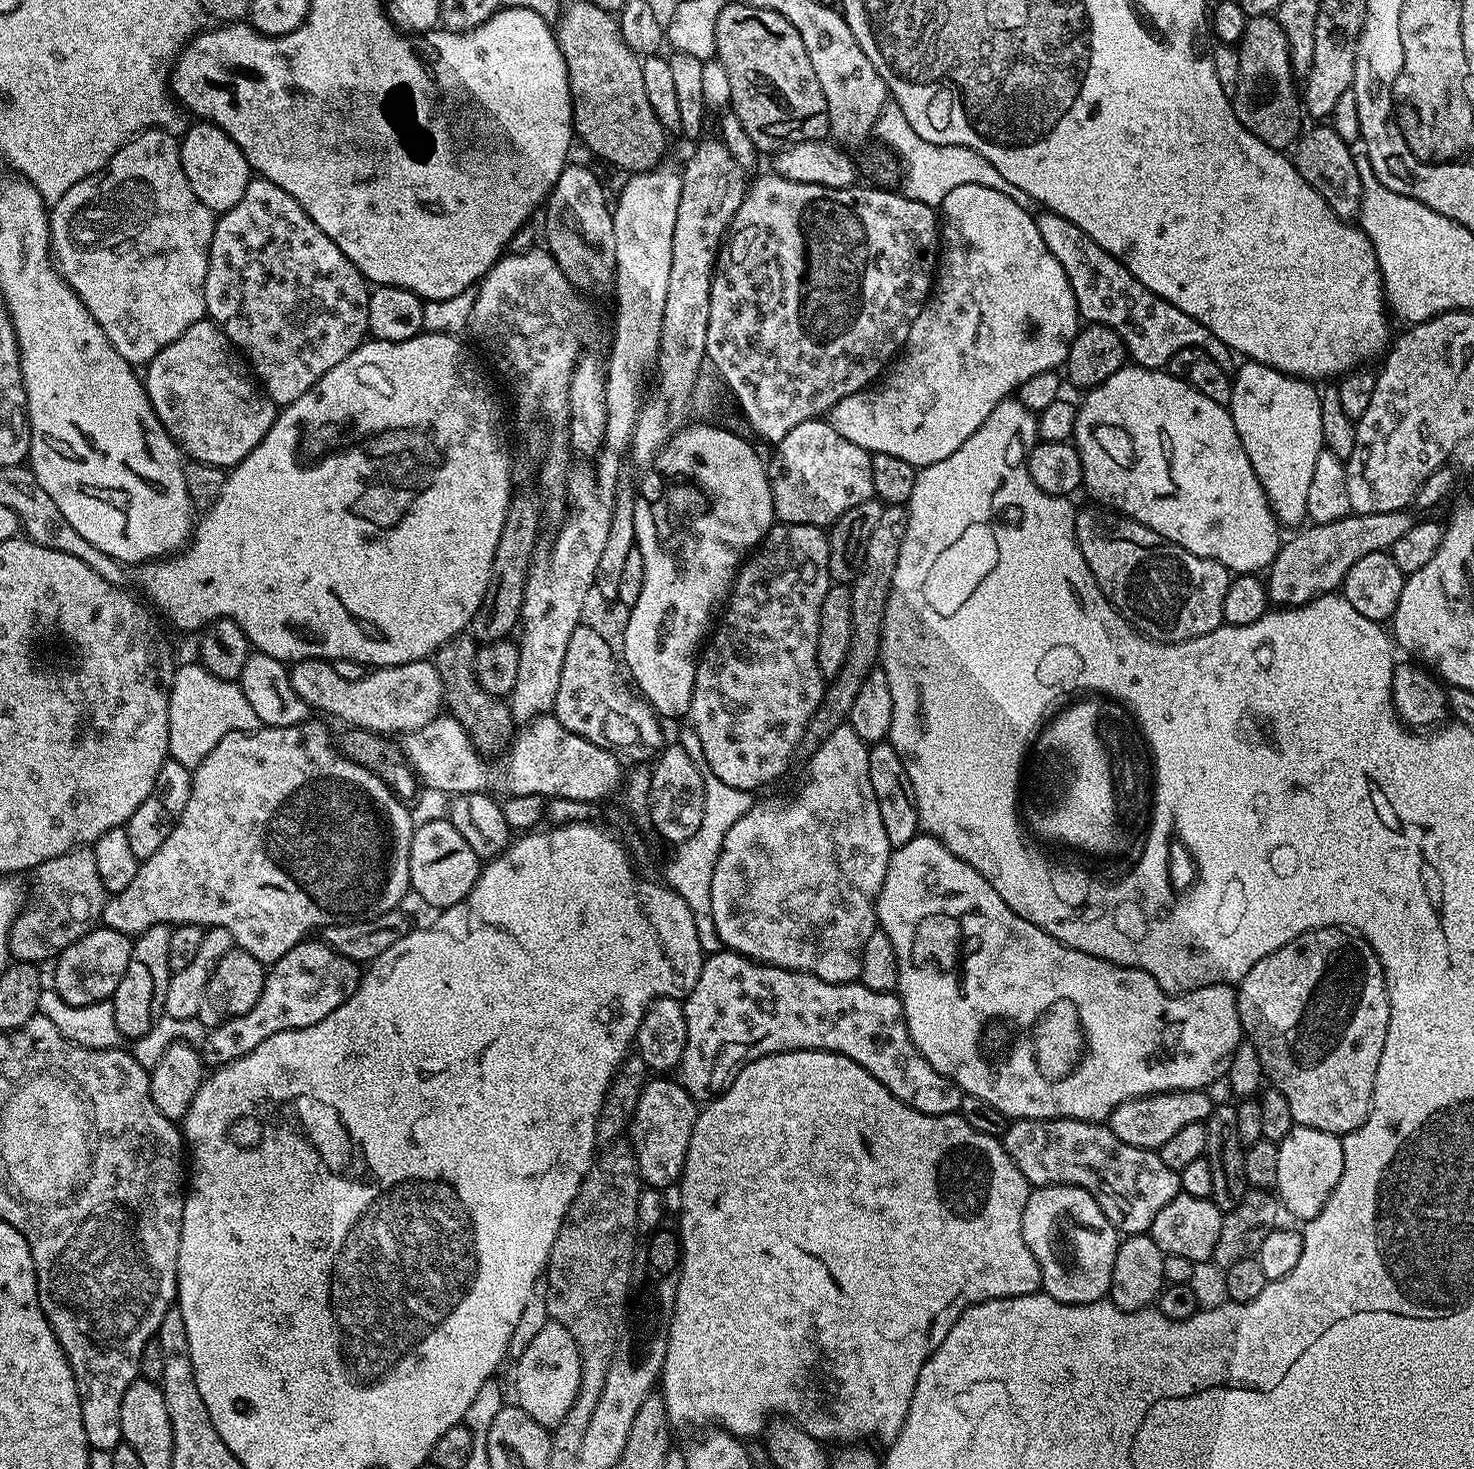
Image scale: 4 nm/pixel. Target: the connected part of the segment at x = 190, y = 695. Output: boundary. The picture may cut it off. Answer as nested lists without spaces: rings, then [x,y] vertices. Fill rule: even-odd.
[[[193,662],[175,669],[172,674],[170,706],[168,707],[168,754],[182,766],[196,769],[198,765],[231,732],[254,732],[261,727],[258,714],[250,707],[246,694],[234,680],[217,680],[203,664]]]

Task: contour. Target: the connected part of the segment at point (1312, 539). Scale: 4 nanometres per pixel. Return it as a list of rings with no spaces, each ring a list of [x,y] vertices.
[[[1401,510],[1361,516],[1349,514],[1338,522],[1312,524],[1301,529],[1302,532],[1281,543],[1279,553],[1269,567],[1266,576],[1269,601],[1280,608],[1300,607],[1317,596],[1335,593],[1358,558],[1391,550],[1394,542],[1398,542],[1398,538],[1412,528],[1414,517],[1410,513]]]

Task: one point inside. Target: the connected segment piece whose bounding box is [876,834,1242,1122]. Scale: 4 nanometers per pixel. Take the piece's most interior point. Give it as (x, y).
(1007, 1013)

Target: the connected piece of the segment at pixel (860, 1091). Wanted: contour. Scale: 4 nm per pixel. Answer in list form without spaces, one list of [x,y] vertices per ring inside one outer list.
[[[776,1052],[776,1053],[775,1053],[775,1054],[774,1054],[774,1055],[772,1055],[772,1056],[763,1056],[763,1058],[762,1058],[762,1059],[761,1059],[761,1060],[755,1060],[755,1061],[754,1061],[754,1062],[750,1062],[750,1063],[749,1063],[749,1064],[747,1064],[747,1065],[746,1065],[746,1066],[745,1066],[745,1068],[741,1068],[741,1069],[740,1069],[740,1072],[739,1072],[739,1074],[737,1074],[737,1076],[736,1076],[736,1077],[735,1077],[735,1078],[733,1078],[733,1079],[732,1079],[732,1084],[731,1084],[731,1085],[730,1085],[730,1087],[728,1087],[728,1088],[727,1088],[727,1090],[725,1090],[725,1092],[721,1092],[721,1093],[720,1093],[720,1095],[719,1095],[719,1096],[717,1096],[717,1097],[715,1097],[715,1099],[713,1099],[713,1100],[712,1100],[712,1101],[711,1101],[711,1102],[708,1102],[708,1103],[705,1103],[705,1104],[704,1104],[704,1105],[703,1105],[703,1107],[701,1107],[701,1108],[700,1108],[700,1109],[699,1109],[699,1112],[698,1112],[698,1115],[697,1115],[697,1118],[696,1118],[696,1125],[695,1125],[695,1126],[694,1126],[694,1134],[693,1134],[693,1135],[692,1135],[692,1137],[691,1137],[691,1138],[690,1138],[690,1146],[689,1146],[689,1147],[688,1147],[688,1153],[687,1153],[687,1154],[686,1154],[686,1162],[685,1162],[685,1163],[684,1163],[684,1173],[682,1173],[682,1175],[681,1175],[681,1176],[680,1176],[680,1178],[679,1178],[679,1181],[678,1181],[678,1189],[679,1189],[679,1188],[680,1188],[680,1228],[679,1228],[679,1227],[678,1227],[678,1235],[679,1235],[679,1238],[680,1238],[680,1247],[681,1247],[681,1249],[682,1249],[682,1255],[681,1255],[681,1258],[680,1258],[680,1281],[679,1281],[679,1282],[678,1282],[678,1286],[677,1286],[677,1287],[676,1287],[676,1301],[675,1301],[675,1302],[674,1302],[674,1310],[673,1310],[673,1311],[672,1311],[672,1321],[671,1321],[671,1322],[670,1322],[670,1330],[669,1330],[669,1331],[668,1331],[668,1349],[667,1349],[667,1350],[666,1350],[666,1358],[665,1358],[665,1359],[664,1359],[664,1368],[663,1368],[663,1369],[662,1369],[662,1370],[661,1370],[661,1372],[660,1372],[660,1378],[659,1378],[659,1381],[658,1381],[658,1392],[659,1392],[659,1395],[660,1395],[660,1396],[662,1396],[662,1397],[663,1397],[663,1399],[664,1399],[664,1404],[665,1404],[665,1412],[666,1412],[666,1414],[667,1414],[667,1415],[668,1415],[668,1422],[669,1422],[669,1425],[671,1425],[671,1427],[672,1427],[672,1428],[673,1428],[673,1429],[676,1429],[676,1428],[684,1428],[684,1427],[686,1427],[686,1426],[687,1426],[687,1424],[704,1424],[704,1425],[700,1425],[700,1426],[715,1426],[715,1427],[718,1427],[718,1428],[722,1428],[722,1429],[724,1429],[724,1431],[726,1431],[726,1432],[729,1432],[729,1434],[731,1434],[731,1436],[738,1436],[738,1437],[741,1437],[741,1438],[749,1438],[749,1437],[748,1437],[748,1436],[756,1436],[756,1435],[758,1435],[758,1434],[759,1434],[759,1432],[760,1432],[760,1435],[761,1435],[761,1433],[763,1433],[763,1432],[764,1432],[764,1431],[765,1431],[765,1428],[766,1428],[766,1425],[767,1425],[767,1424],[768,1424],[768,1423],[769,1423],[769,1420],[770,1420],[770,1417],[771,1417],[771,1416],[772,1416],[772,1415],[773,1415],[773,1414],[779,1414],[779,1415],[780,1415],[780,1416],[781,1416],[781,1417],[784,1417],[784,1418],[787,1418],[787,1419],[789,1419],[789,1420],[792,1420],[792,1421],[793,1421],[793,1422],[794,1422],[794,1423],[795,1423],[795,1424],[797,1424],[797,1426],[799,1426],[799,1428],[801,1428],[801,1429],[802,1429],[802,1430],[806,1430],[806,1434],[810,1434],[810,1435],[811,1435],[811,1436],[813,1436],[813,1437],[814,1437],[814,1439],[816,1439],[816,1440],[818,1440],[818,1441],[821,1441],[821,1442],[829,1442],[829,1441],[828,1441],[828,1440],[832,1440],[832,1439],[836,1439],[836,1440],[844,1440],[844,1441],[840,1441],[840,1442],[856,1442],[856,1441],[859,1441],[859,1440],[856,1440],[856,1439],[858,1439],[858,1438],[859,1438],[859,1436],[877,1436],[877,1438],[878,1438],[878,1439],[880,1439],[880,1440],[884,1440],[884,1441],[883,1441],[883,1442],[891,1442],[891,1441],[893,1441],[893,1440],[895,1440],[895,1439],[896,1439],[896,1435],[898,1435],[898,1433],[900,1433],[900,1431],[901,1431],[901,1430],[902,1430],[902,1426],[903,1426],[903,1425],[904,1425],[904,1423],[905,1423],[905,1422],[906,1422],[906,1414],[907,1414],[907,1413],[908,1413],[908,1411],[909,1411],[909,1410],[910,1410],[910,1398],[914,1398],[914,1386],[915,1386],[915,1385],[916,1385],[916,1383],[917,1383],[917,1382],[918,1382],[918,1374],[919,1374],[919,1373],[920,1373],[920,1371],[921,1371],[921,1370],[922,1370],[922,1366],[923,1366],[923,1365],[924,1365],[924,1363],[925,1363],[925,1362],[927,1362],[927,1361],[928,1361],[928,1359],[929,1359],[929,1358],[930,1358],[930,1354],[934,1354],[934,1350],[935,1350],[935,1349],[936,1349],[936,1348],[937,1348],[937,1347],[938,1347],[938,1346],[939,1346],[939,1344],[940,1344],[940,1343],[942,1343],[942,1342],[943,1342],[943,1341],[944,1341],[944,1339],[945,1339],[945,1338],[946,1338],[946,1334],[950,1334],[950,1326],[954,1326],[954,1322],[958,1322],[958,1318],[959,1318],[959,1317],[960,1317],[960,1316],[961,1316],[961,1314],[962,1314],[962,1313],[963,1313],[963,1312],[965,1312],[965,1310],[967,1310],[967,1308],[969,1308],[969,1306],[970,1306],[970,1305],[971,1305],[971,1304],[981,1304],[981,1303],[982,1303],[982,1302],[986,1302],[986,1301],[987,1301],[987,1300],[1001,1300],[1001,1299],[1002,1299],[1002,1298],[1010,1298],[1010,1297],[1011,1297],[1011,1296],[1025,1296],[1025,1295],[1026,1295],[1026,1294],[1030,1294],[1030,1293],[1031,1293],[1031,1292],[1038,1292],[1038,1291],[1041,1291],[1041,1288],[1042,1288],[1042,1285],[1041,1285],[1041,1282],[1040,1282],[1040,1267],[1039,1267],[1039,1266],[1038,1266],[1038,1262],[1037,1262],[1037,1261],[1036,1261],[1036,1259],[1035,1259],[1035,1258],[1034,1258],[1034,1254],[1030,1254],[1030,1246],[1026,1246],[1026,1242],[1025,1242],[1025,1241],[1024,1241],[1024,1239],[1023,1239],[1023,1238],[1022,1238],[1022,1214],[1023,1214],[1023,1213],[1024,1213],[1024,1207],[1025,1207],[1025,1206],[1026,1206],[1026,1202],[1027,1202],[1027,1201],[1028,1201],[1028,1193],[1029,1193],[1029,1191],[1030,1191],[1030,1185],[1029,1185],[1029,1182],[1028,1182],[1028,1180],[1027,1180],[1027,1178],[1025,1178],[1025,1176],[1024,1176],[1024,1175],[1023,1175],[1023,1174],[1021,1174],[1021,1173],[1020,1173],[1020,1171],[1019,1171],[1019,1170],[1018,1170],[1018,1166],[1014,1166],[1014,1162],[1013,1162],[1013,1161],[1012,1161],[1012,1159],[1011,1159],[1011,1158],[1010,1158],[1010,1154],[1006,1154],[1006,1150],[1005,1150],[1005,1149],[1004,1149],[1004,1145],[1003,1145],[1003,1143],[1001,1143],[1001,1141],[1000,1141],[1000,1140],[999,1140],[999,1139],[997,1139],[997,1137],[994,1137],[994,1136],[991,1136],[991,1135],[990,1135],[990,1134],[982,1134],[982,1133],[981,1133],[981,1132],[979,1132],[979,1131],[978,1131],[978,1130],[974,1130],[974,1126],[970,1126],[970,1122],[966,1122],[966,1121],[965,1121],[965,1120],[964,1120],[964,1119],[963,1119],[963,1118],[962,1118],[962,1117],[960,1117],[960,1115],[959,1115],[959,1114],[953,1114],[953,1115],[950,1115],[950,1116],[931,1116],[931,1115],[930,1115],[930,1114],[922,1114],[922,1113],[921,1113],[921,1112],[919,1112],[919,1111],[918,1111],[918,1110],[914,1110],[914,1109],[913,1109],[913,1108],[911,1108],[911,1107],[910,1107],[910,1105],[908,1105],[908,1104],[903,1104],[903,1102],[901,1102],[901,1101],[900,1101],[900,1100],[899,1100],[899,1099],[898,1099],[898,1098],[894,1098],[894,1094],[890,1094],[890,1090],[886,1090],[886,1086],[882,1086],[882,1085],[881,1085],[881,1084],[880,1084],[880,1083],[879,1083],[879,1082],[878,1082],[878,1078],[874,1078],[874,1077],[873,1077],[873,1076],[872,1076],[872,1075],[871,1075],[871,1074],[869,1074],[869,1072],[868,1072],[868,1071],[866,1071],[866,1070],[865,1070],[865,1069],[864,1069],[864,1068],[863,1068],[863,1067],[862,1067],[862,1066],[858,1066],[858,1062],[854,1062],[854,1061],[853,1061],[853,1060],[851,1060],[851,1059],[850,1059],[850,1058],[846,1058],[846,1057],[845,1057],[845,1056],[842,1056],[842,1055],[840,1055],[840,1053],[839,1053],[839,1052]]]

